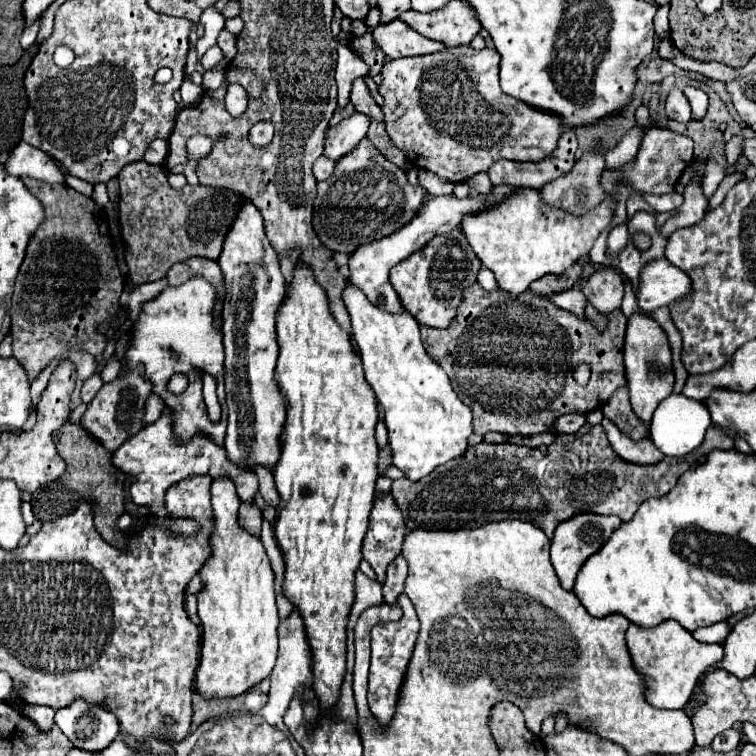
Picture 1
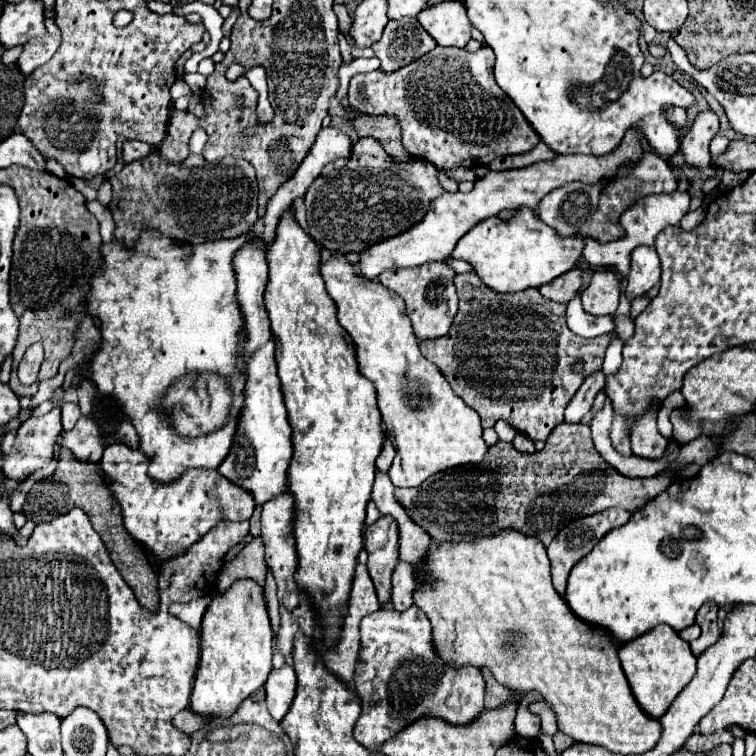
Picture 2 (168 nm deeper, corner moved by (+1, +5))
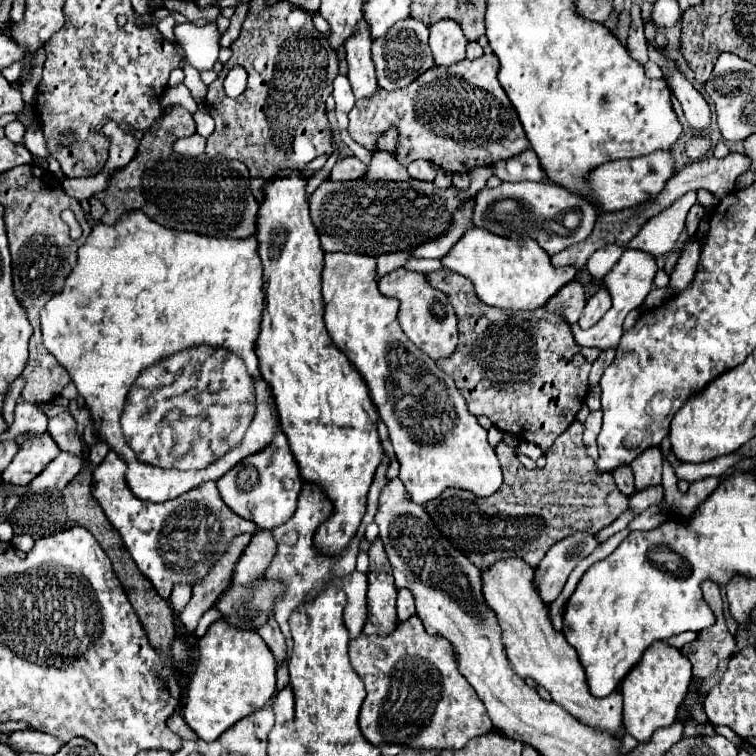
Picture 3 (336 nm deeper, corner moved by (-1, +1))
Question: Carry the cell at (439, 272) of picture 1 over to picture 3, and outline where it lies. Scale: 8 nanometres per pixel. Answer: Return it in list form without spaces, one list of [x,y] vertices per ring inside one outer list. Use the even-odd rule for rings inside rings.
[[[397,268],[385,274],[379,280],[379,290],[381,294],[393,296],[401,302],[399,324],[419,350],[423,350],[433,360],[451,356],[457,346],[457,316],[445,292],[433,288],[423,272],[409,272],[405,268]]]

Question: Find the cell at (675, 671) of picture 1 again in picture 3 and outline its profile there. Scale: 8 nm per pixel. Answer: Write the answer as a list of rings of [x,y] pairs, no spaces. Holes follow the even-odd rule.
[[[653,642],[643,652],[641,660],[629,670],[629,674],[621,682],[625,730],[635,740],[645,742],[657,728],[673,724],[689,682],[691,682],[689,658],[685,658],[685,654],[681,654],[681,650],[677,650],[665,642]]]

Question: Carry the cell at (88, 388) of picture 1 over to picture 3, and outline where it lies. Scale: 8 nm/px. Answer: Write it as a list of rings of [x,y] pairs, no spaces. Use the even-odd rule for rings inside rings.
[[[63,412],[49,420],[49,434],[59,444],[61,450],[67,450],[73,454],[83,452],[81,438],[77,434],[77,422],[69,412]]]

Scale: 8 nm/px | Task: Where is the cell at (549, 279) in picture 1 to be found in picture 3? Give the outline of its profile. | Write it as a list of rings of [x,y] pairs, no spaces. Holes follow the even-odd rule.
[[[577,280],[569,282],[569,286],[561,288],[561,294],[557,294],[557,298],[549,298],[549,302],[545,304],[549,312],[559,312],[561,316],[565,316],[569,324],[575,324],[579,320],[583,306],[585,306],[585,292],[581,282]]]

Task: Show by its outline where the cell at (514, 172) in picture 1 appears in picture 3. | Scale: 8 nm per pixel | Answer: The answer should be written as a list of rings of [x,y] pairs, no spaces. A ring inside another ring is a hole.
[[[527,148],[525,152],[507,158],[507,160],[499,160],[491,166],[493,174],[501,180],[501,182],[523,182],[523,180],[543,180],[545,178],[545,170],[537,158],[537,154]]]

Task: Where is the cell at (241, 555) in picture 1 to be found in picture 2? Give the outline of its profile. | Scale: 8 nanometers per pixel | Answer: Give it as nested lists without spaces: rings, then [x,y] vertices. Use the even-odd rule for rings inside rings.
[[[239,580],[227,592],[215,594],[213,602],[209,604],[209,608],[203,616],[201,660],[199,660],[199,670],[195,676],[189,708],[201,716],[229,718],[245,698],[249,698],[255,690],[259,690],[265,684],[267,674],[273,668],[271,656],[273,656],[273,630],[269,626],[269,614],[267,614],[267,606],[265,606],[263,588],[257,582]]]

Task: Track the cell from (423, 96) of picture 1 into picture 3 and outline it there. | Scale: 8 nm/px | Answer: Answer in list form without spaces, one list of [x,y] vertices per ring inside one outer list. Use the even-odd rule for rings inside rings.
[[[487,52],[473,62],[465,58],[443,70],[435,66],[403,90],[387,92],[379,88],[373,98],[355,102],[349,112],[349,134],[375,152],[379,134],[389,126],[397,126],[399,144],[395,156],[403,166],[421,158],[451,174],[467,174],[475,166],[491,166],[517,156],[529,148],[529,140],[505,90],[497,82],[497,70],[497,56]]]

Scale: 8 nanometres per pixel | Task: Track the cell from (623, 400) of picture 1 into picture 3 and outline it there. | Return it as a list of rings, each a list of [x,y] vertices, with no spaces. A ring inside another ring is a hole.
[[[617,466],[617,470],[613,470],[613,478],[615,478],[617,488],[619,488],[623,494],[627,494],[627,496],[633,494],[635,484],[633,484],[633,472],[631,472],[629,466]]]

